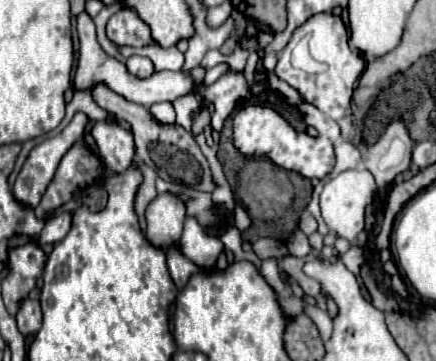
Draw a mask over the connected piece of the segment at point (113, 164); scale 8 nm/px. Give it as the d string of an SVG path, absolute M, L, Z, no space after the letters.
M97 121L97 123L93 123L91 135L97 143L99 157L103 159L103 163L107 165L109 171L121 173L127 169L127 165L131 165L133 155L135 155L131 131L121 129L117 123Z

